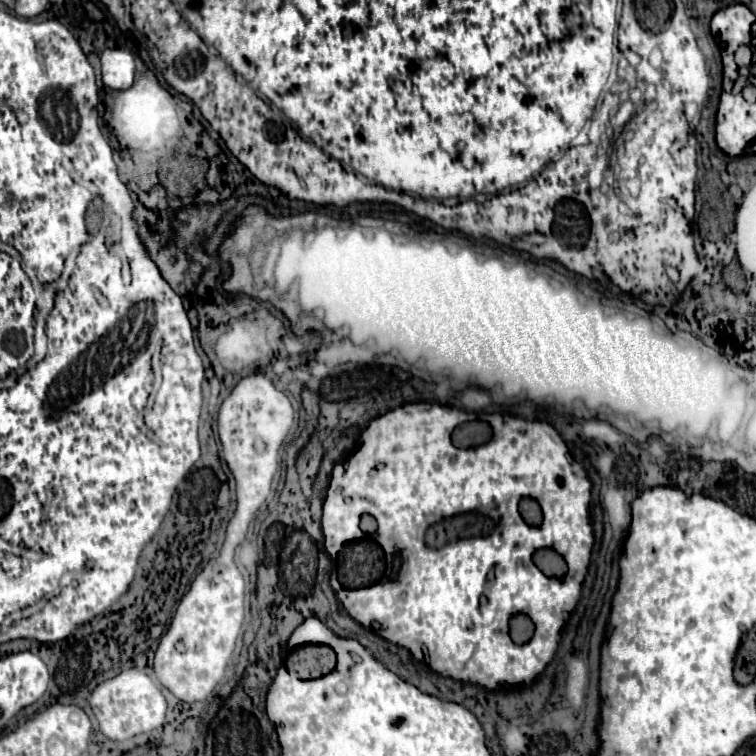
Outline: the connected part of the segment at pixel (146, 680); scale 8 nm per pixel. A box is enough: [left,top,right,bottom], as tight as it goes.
[90,667,166,741]

